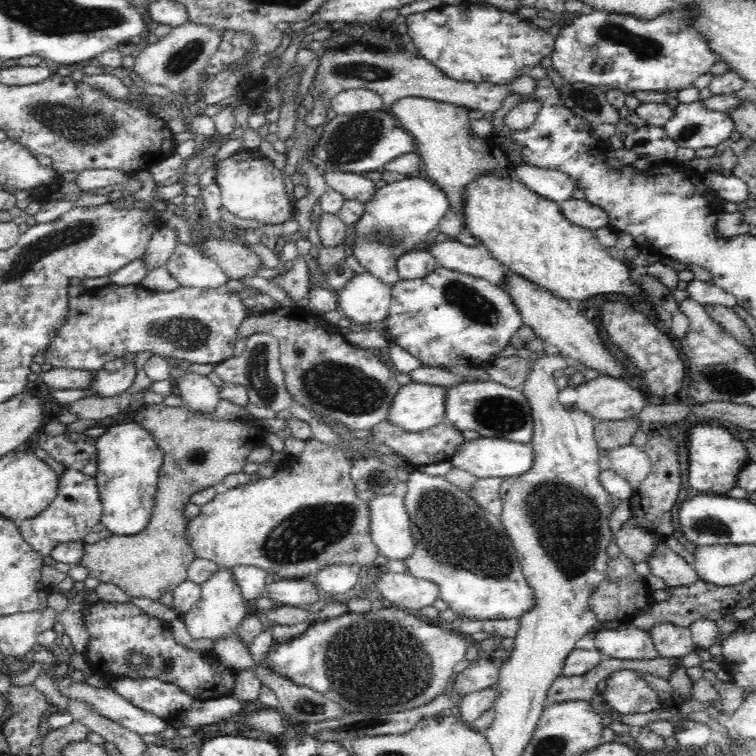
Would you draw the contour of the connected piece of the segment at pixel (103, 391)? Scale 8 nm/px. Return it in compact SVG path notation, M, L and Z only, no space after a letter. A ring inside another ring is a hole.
M126 353L121 357L124 361L124 366L121 366L120 370L116 370L113 373L94 375L94 382L88 388L82 389L90 391L91 396L100 397L111 397L128 390L132 386L136 376L134 366L136 353Z

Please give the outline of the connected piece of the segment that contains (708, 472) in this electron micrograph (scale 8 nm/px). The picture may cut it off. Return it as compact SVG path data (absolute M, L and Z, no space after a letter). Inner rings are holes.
M694 425L688 430L688 445L691 454L691 466L689 467L688 479L690 486L698 492L708 494L726 494L728 490L736 488L738 474L751 463L749 450L744 446L740 436L730 434L724 427Z

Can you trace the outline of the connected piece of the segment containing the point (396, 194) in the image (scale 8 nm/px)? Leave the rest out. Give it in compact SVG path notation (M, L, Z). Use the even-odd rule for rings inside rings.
M406 176L403 180L392 183L381 183L376 190L374 200L364 204L364 214L358 222L352 224L354 233L349 237L348 246L352 247L352 255L366 268L366 272L379 278L385 285L394 286L401 278L396 265L402 254L419 248L426 241L427 234L436 230L446 210L450 207L447 194L438 185L434 185L429 178Z

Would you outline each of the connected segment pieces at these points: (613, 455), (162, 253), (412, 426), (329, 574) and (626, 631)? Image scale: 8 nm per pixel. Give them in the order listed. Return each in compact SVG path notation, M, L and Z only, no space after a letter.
M634 444L621 446L605 454L611 461L610 469L628 481L634 492L653 468L648 454Z
M166 224L161 227L158 228L158 232L152 234L143 256L148 272L153 268L164 265L175 251L175 246L179 244L179 235L174 228L168 227Z
M412 381L400 387L386 419L403 430L422 431L445 422L446 409L447 387Z
M335 565L320 570L313 580L321 594L322 592L326 592L326 594L344 594L350 588L360 586L360 574L362 572L355 567Z
M631 624L609 625L594 636L595 648L617 661L650 661L659 656L650 632Z

